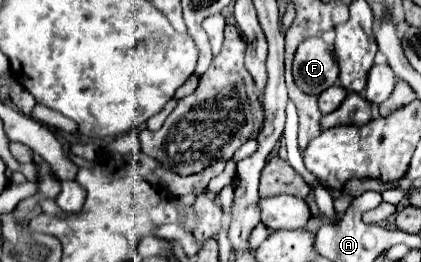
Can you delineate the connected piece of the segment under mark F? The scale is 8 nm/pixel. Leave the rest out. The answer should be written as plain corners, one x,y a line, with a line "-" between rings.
322,38
304,40
294,56
294,82
304,94
322,94
338,82
338,64
332,46

